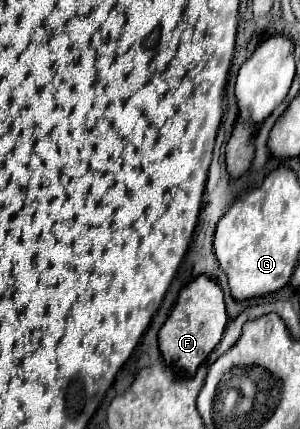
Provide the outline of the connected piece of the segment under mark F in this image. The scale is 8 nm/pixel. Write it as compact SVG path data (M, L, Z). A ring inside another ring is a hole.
M198 276L186 288L182 288L172 314L160 328L158 348L166 366L178 368L188 376L194 376L198 366L208 358L208 354L220 342L226 324L228 324L228 314L226 314L224 294L220 286L212 278Z

